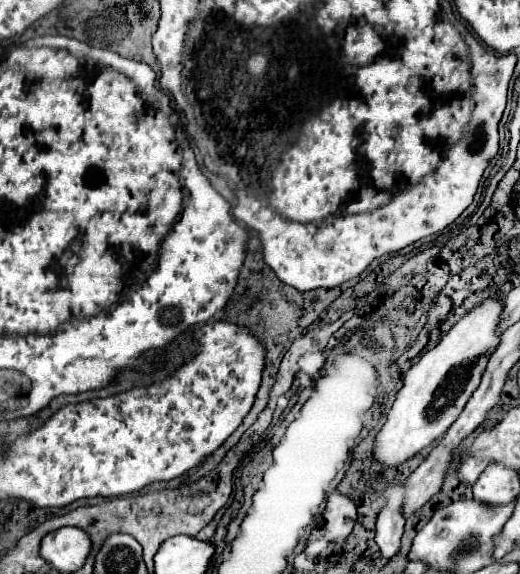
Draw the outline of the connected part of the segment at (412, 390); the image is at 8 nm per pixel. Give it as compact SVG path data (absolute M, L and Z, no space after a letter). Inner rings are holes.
M488 297L488 299L480 301L460 321L454 323L454 327L440 339L440 343L436 347L426 351L420 357L420 361L408 369L408 373L404 377L404 385L398 391L392 409L388 411L388 419L382 427L382 431L376 437L376 443L374 443L374 459L376 461L384 463L386 467L404 463L406 459L414 457L418 451L428 447L432 441L442 437L448 431L448 427L458 419L464 405L468 403L468 399L480 385L482 373L486 371L486 365L488 365L492 353L500 345L500 335L496 333L496 329L498 329L498 319L502 315L502 307L504 307L504 299Z

